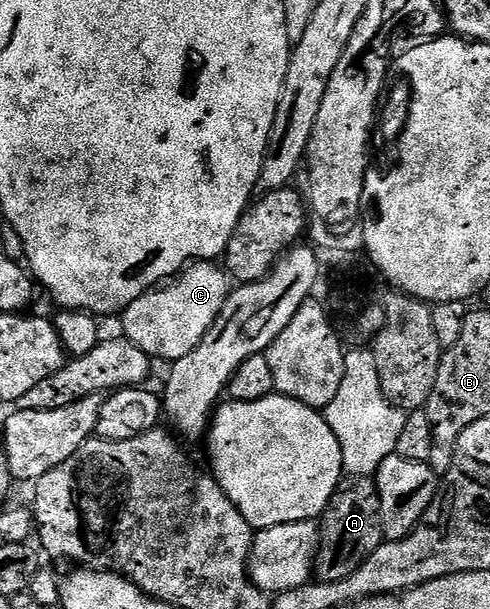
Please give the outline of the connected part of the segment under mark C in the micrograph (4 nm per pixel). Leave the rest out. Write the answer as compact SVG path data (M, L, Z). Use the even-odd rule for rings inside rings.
M197 260L180 271L168 284L149 290L123 311L124 337L136 344L150 359L166 358L169 364L196 348L216 324L231 293L231 278L213 260ZM170 285L170 286L169 286ZM169 330L182 330L181 342L169 346Z

